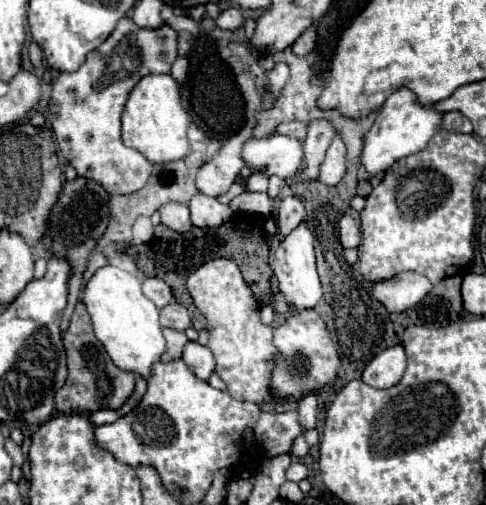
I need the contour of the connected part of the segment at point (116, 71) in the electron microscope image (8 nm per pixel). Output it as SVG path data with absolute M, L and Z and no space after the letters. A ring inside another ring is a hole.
M121 17L117 21L113 35L109 35L109 39L105 39L105 43L101 47L91 51L85 57L85 63L81 63L81 67L77 71L61 73L57 77L57 81L53 83L51 101L49 101L49 109L47 109L47 121L61 147L61 153L65 155L65 159L75 167L75 171L81 177L101 183L109 195L135 193L135 191L143 189L149 181L149 175L153 169L149 159L145 159L145 155L141 155L139 151L125 147L121 141L121 113L123 113L123 107L127 103L131 89L145 75L169 73L175 59L177 59L177 31L173 27L169 27L167 23L161 23L161 27L157 27L157 29L137 27L131 17Z

